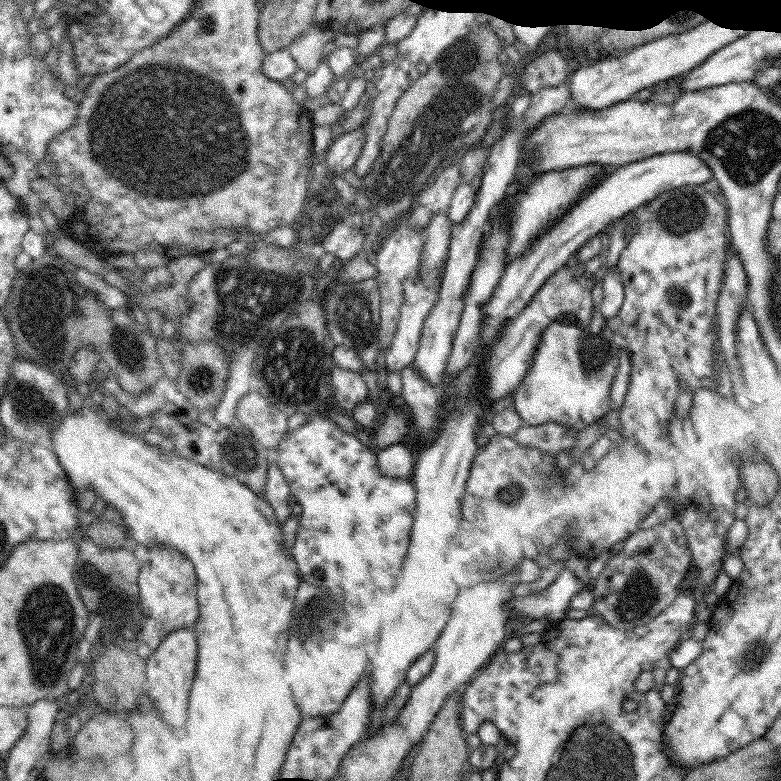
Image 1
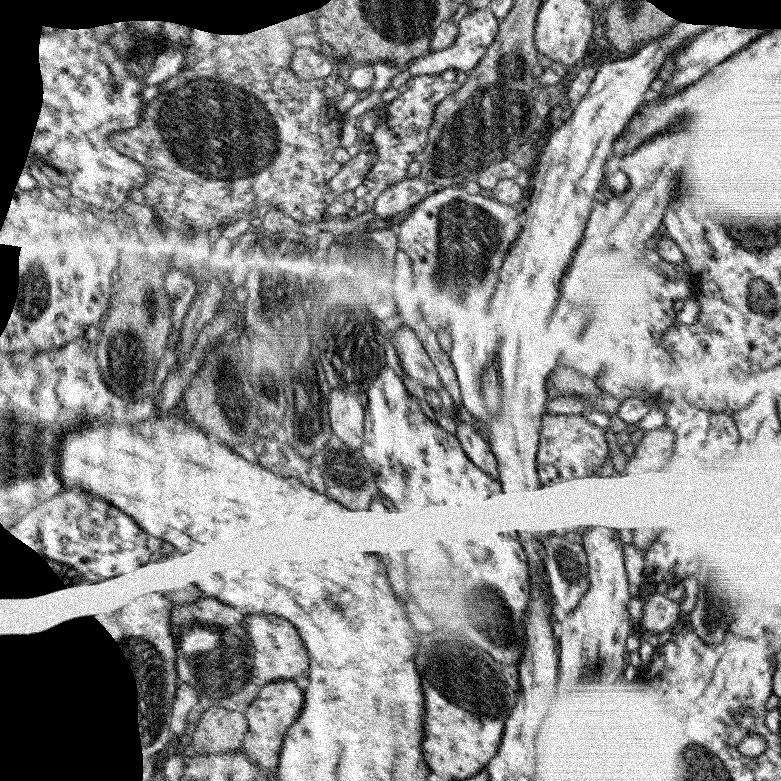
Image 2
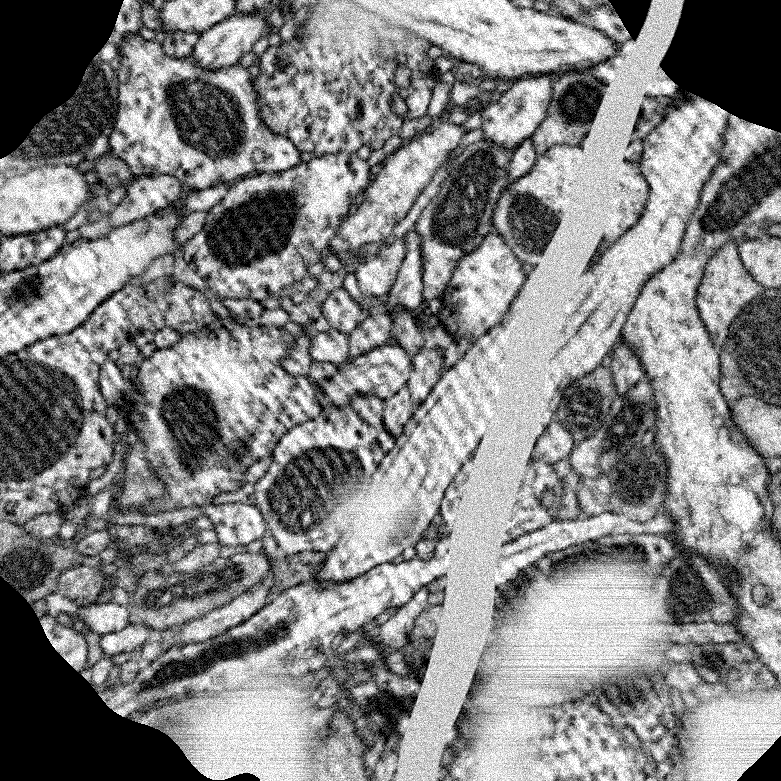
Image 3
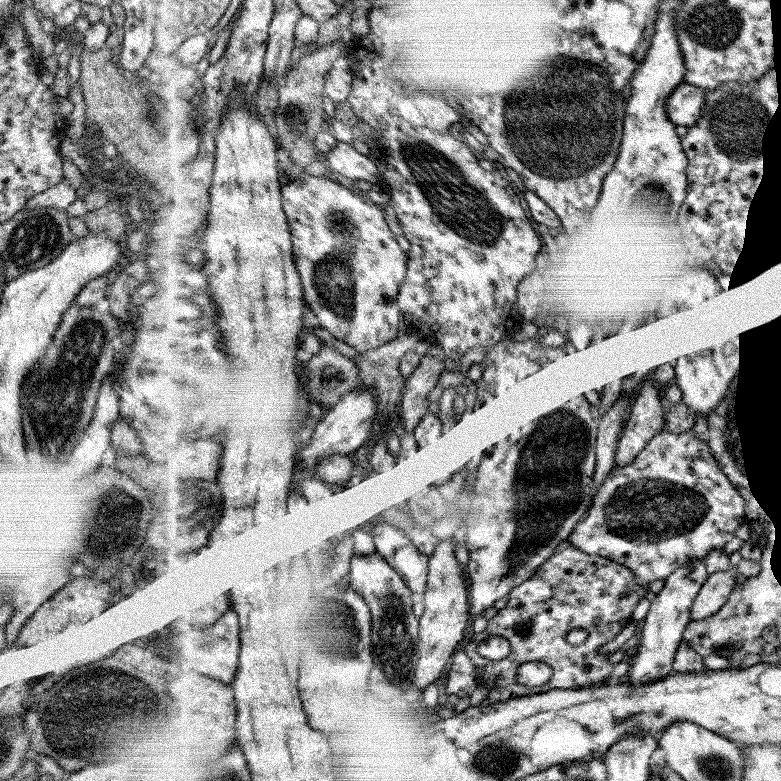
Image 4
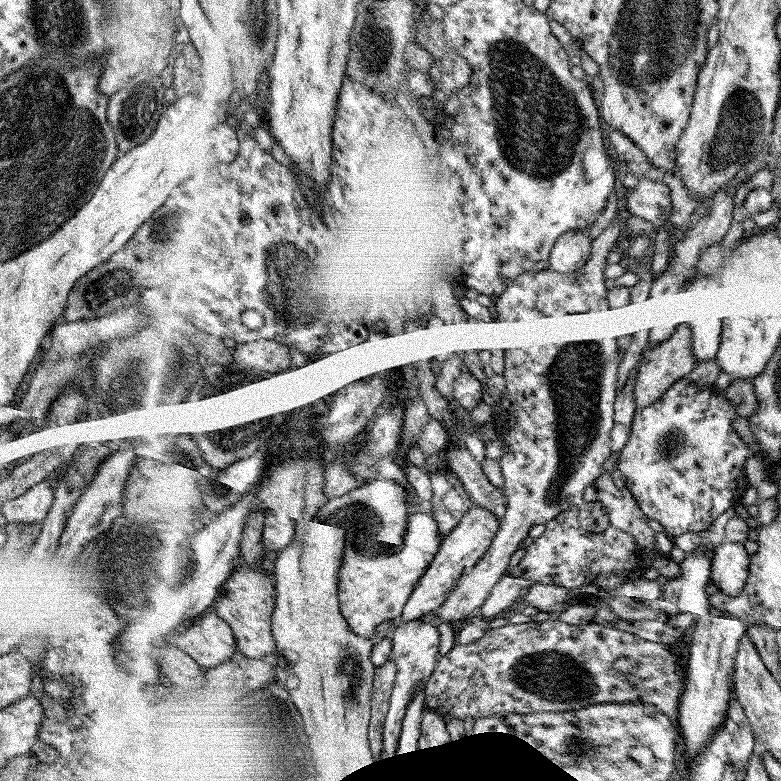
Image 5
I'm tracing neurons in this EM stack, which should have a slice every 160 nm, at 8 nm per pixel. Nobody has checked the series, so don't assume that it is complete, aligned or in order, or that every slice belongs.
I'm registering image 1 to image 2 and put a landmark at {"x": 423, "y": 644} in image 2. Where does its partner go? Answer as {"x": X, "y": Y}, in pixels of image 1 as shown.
{"x": 293, "y": 596}

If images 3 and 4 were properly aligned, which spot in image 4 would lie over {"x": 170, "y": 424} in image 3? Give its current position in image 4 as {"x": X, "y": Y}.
{"x": 479, "y": 203}

